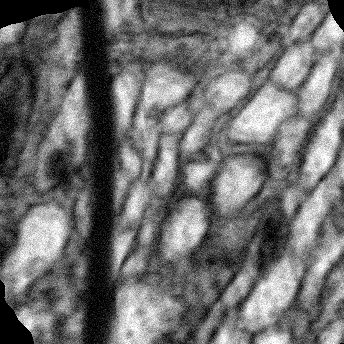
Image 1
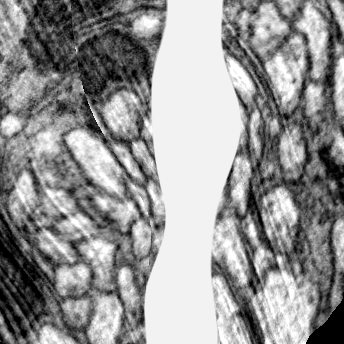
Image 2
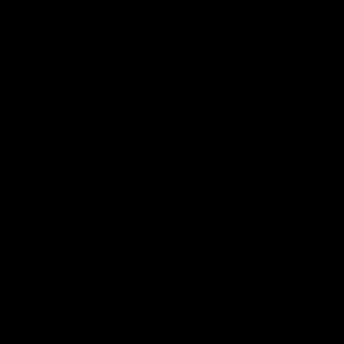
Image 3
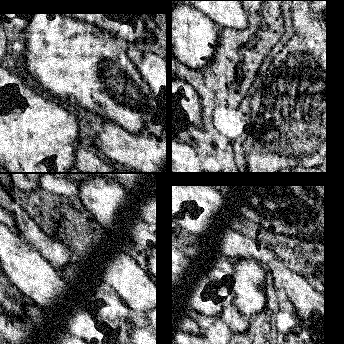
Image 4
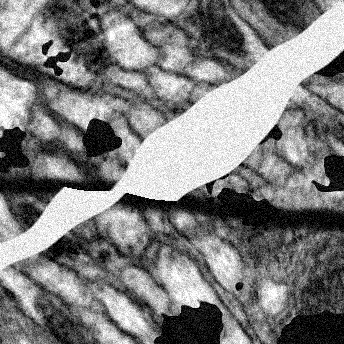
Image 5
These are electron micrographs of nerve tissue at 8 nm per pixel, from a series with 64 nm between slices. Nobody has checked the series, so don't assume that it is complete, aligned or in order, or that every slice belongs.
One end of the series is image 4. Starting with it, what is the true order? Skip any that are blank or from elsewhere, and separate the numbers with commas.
4, 1, 5, 2

